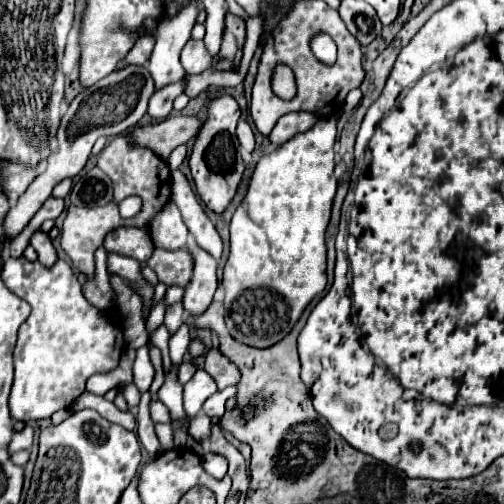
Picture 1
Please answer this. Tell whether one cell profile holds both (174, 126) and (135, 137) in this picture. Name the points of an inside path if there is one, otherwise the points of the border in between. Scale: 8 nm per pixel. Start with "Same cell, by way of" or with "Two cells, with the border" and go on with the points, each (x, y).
Same cell, by way of (154, 132)

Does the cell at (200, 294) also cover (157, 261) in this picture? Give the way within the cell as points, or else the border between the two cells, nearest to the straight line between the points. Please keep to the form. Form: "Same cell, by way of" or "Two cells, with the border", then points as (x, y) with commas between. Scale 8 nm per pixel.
Two cells, with the border (184, 288), (188, 286), (189, 280), (192, 276), (193, 269), (193, 259), (192, 255), (190, 255), (188, 248)

